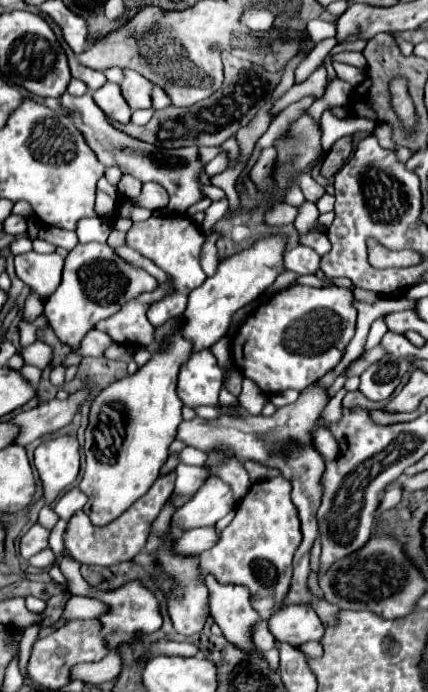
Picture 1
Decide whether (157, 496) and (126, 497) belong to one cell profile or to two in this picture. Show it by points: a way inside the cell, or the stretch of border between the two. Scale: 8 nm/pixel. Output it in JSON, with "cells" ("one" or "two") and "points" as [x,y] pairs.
{"cells":"two","points":[[100,527],[111,525],[111,522],[120,519],[133,504],[136,504],[143,496],[147,495],[147,492],[160,475]]}

